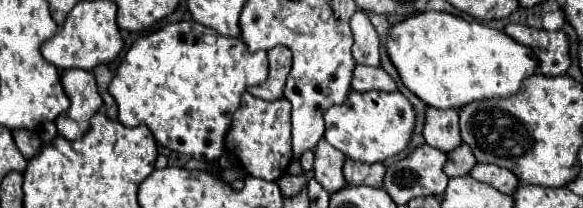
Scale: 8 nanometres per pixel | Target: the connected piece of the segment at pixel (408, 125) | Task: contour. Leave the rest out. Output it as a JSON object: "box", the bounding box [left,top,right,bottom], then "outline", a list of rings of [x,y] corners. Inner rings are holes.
{"box":[325,91,415,163],"outline":[[[351,91],[345,103],[329,107],[325,111],[325,139],[343,151],[347,157],[361,161],[361,163],[379,163],[401,149],[405,149],[411,141],[415,125],[413,105],[399,93],[385,93],[385,91]]]}

